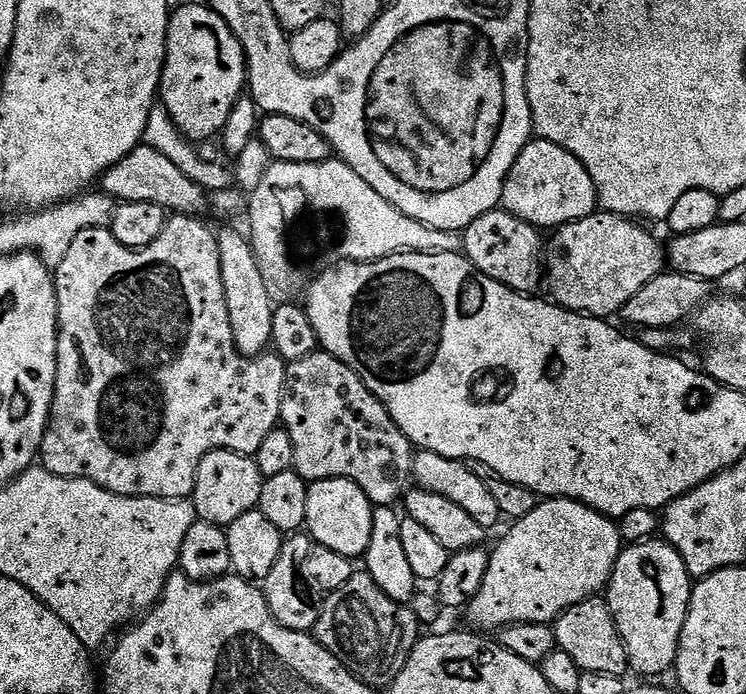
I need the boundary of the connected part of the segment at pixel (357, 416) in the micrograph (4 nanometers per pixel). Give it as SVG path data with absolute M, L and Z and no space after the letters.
M323 350L314 351L302 360L291 361L288 378L290 383L286 389L280 419L294 442L294 471L309 482L346 478L357 484L373 505L395 505L405 495L413 479L414 445L408 441L406 434L402 434L402 430L398 430L386 406L368 389L366 382L362 382L360 375L350 366L346 366L346 362Z

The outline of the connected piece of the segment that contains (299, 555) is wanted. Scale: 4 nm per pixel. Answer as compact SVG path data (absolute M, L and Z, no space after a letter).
M292 534L285 539L282 550L278 554L278 562L274 562L274 570L262 582L264 597L281 624L285 624L295 632L311 633L315 629L322 609L322 591L310 572L310 554L314 541L307 534Z

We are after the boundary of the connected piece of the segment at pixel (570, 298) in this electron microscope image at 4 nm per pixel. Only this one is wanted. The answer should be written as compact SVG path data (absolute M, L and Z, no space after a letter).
M597 210L584 220L576 220L573 224L563 225L559 229L556 244L560 249L556 252L556 265L552 272L556 275L555 303L572 312L582 312L597 318L612 318L620 309L646 286L655 276L666 268L666 248L656 241L652 232L639 228L635 219L617 216L615 212Z

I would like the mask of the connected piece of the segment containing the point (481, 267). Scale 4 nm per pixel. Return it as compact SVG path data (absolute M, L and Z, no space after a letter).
M503 210L482 214L462 233L462 252L482 274L525 294L535 293L540 284L540 255L544 252L541 229L518 220Z

